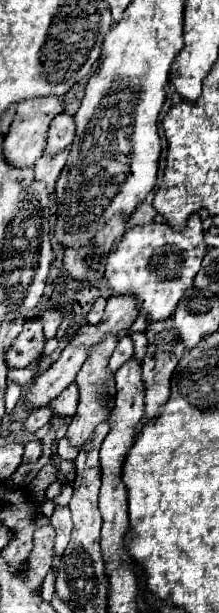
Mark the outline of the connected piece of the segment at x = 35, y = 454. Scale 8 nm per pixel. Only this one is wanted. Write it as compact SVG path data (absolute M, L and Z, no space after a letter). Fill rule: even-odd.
M32 440L32 442L26 442L24 446L24 462L36 462L42 454L42 442L40 440Z

